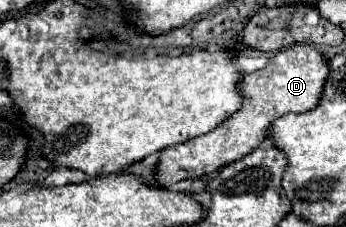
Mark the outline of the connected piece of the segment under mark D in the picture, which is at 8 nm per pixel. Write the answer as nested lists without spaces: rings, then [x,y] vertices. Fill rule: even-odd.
[[[298,43],[298,47],[288,47],[286,51],[276,53],[264,69],[254,71],[242,79],[246,103],[242,105],[240,111],[236,111],[230,119],[226,119],[210,133],[198,135],[186,143],[168,147],[160,153],[158,183],[162,187],[172,187],[182,179],[214,173],[226,167],[228,163],[246,157],[264,139],[270,137],[274,119],[286,113],[304,113],[318,107],[318,99],[322,99],[322,87],[328,75],[330,75],[328,57],[310,45]]]

